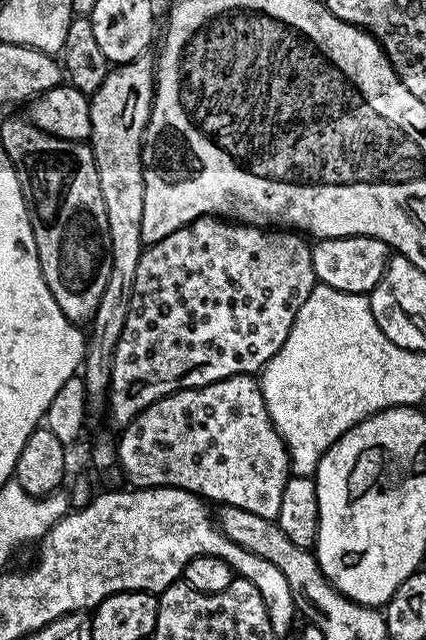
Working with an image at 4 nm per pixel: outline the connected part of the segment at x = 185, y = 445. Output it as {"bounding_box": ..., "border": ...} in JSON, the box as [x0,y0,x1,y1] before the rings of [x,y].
{"bounding_box":[116,374,292,519],"border":[[[237,374],[195,390],[178,390],[141,410],[121,434],[122,439],[116,442],[118,466],[126,473],[131,487],[175,486],[214,504],[244,508],[244,512],[277,519],[284,484],[292,477],[290,454],[268,416],[257,377]]]}

